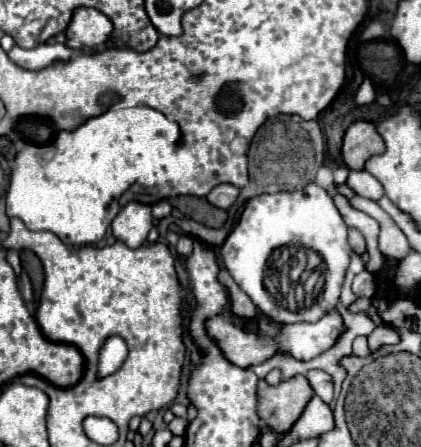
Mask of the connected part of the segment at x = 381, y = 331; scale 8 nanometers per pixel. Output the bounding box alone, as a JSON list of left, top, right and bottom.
[369,325,399,351]

